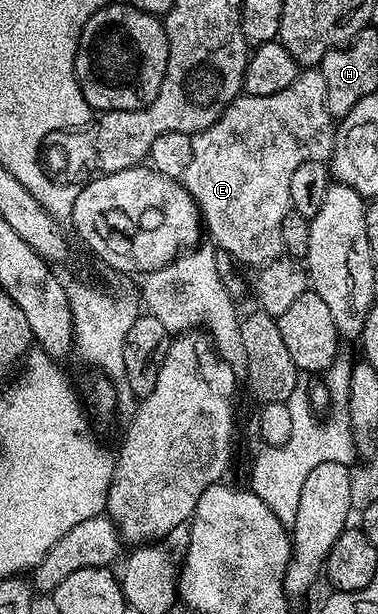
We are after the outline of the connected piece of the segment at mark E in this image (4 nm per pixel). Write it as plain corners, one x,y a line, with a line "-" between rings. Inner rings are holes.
305,68
290,86
275,96
245,94
221,113
211,128
191,137
191,160
183,179
185,190
197,202
204,229
218,251
227,253
234,263
246,262
260,268
282,257
283,216
291,212
291,175
304,162
325,162
333,153
337,126
327,108
327,80
320,69

